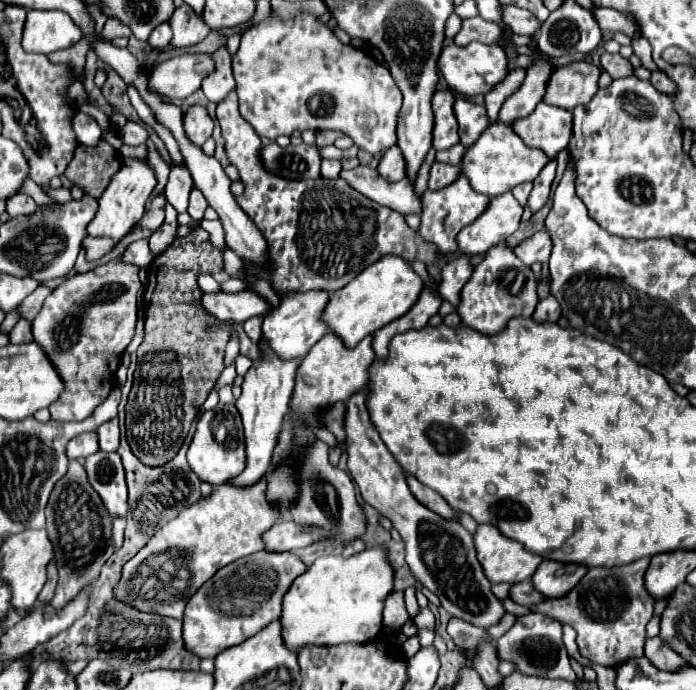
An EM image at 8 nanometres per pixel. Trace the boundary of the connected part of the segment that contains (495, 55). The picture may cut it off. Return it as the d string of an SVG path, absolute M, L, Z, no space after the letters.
M470 42L468 46L450 44L450 46L444 46L440 52L438 70L448 82L448 86L456 88L462 94L468 94L468 96L488 94L508 74L508 58L504 48L496 44L482 44L482 42Z

